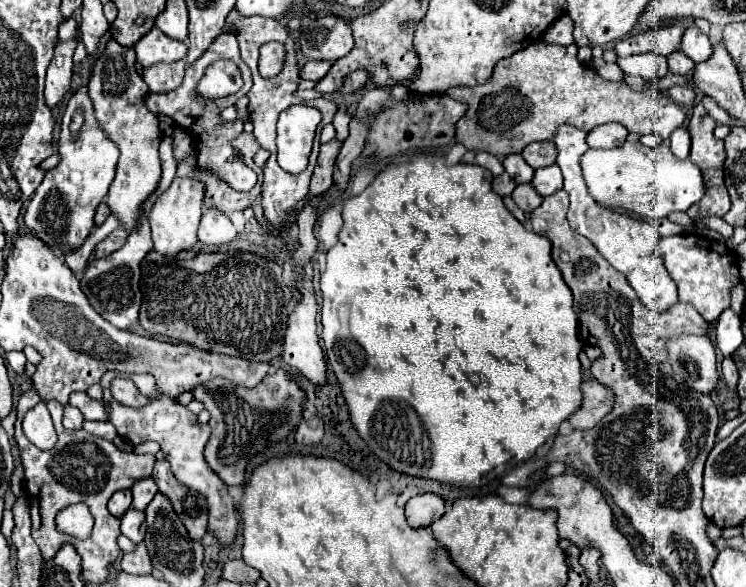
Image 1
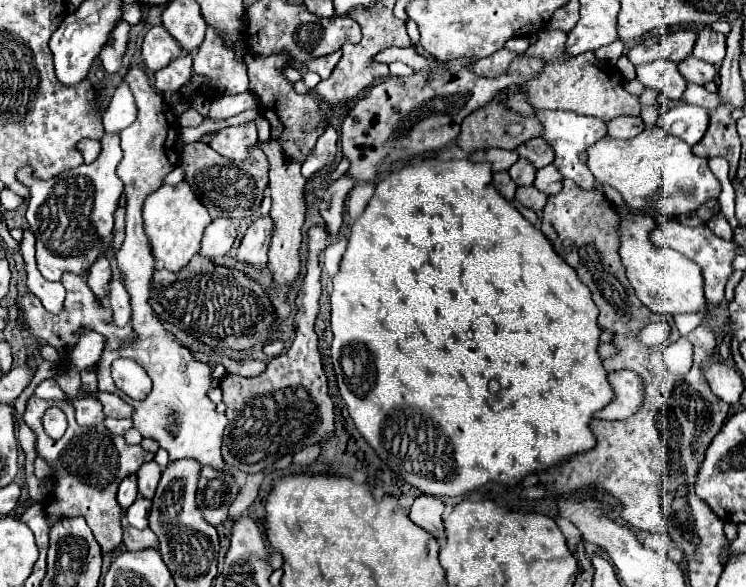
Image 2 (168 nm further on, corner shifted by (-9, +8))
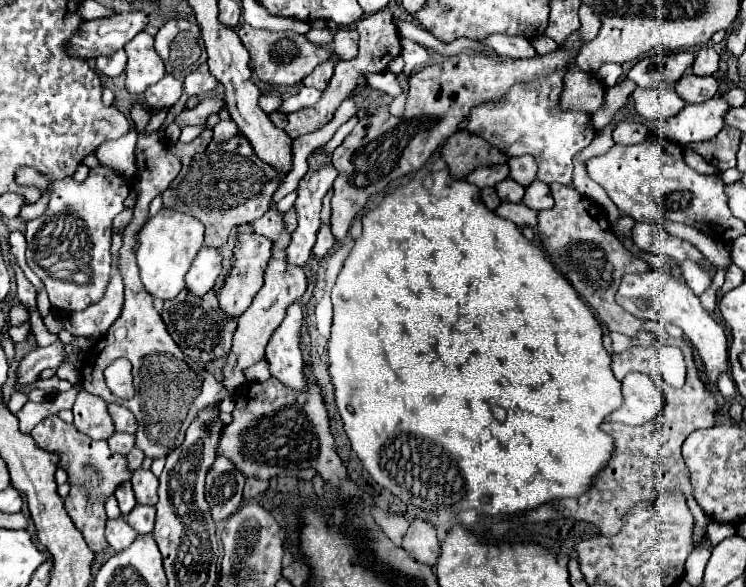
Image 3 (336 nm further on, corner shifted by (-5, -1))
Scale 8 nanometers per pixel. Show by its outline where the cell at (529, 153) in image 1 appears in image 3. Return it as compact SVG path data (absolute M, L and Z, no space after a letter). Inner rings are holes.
M518 156L518 158L510 158L508 160L510 166L510 178L516 180L522 186L528 186L536 180L536 170L538 164L534 162L534 158L530 156Z

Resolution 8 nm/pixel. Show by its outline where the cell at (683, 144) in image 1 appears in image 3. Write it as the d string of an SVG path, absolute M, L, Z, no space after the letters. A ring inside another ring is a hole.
M720 96L700 104L686 104L676 116L662 120L654 130L680 146L704 142L714 138L724 128L722 114L726 110L728 104Z

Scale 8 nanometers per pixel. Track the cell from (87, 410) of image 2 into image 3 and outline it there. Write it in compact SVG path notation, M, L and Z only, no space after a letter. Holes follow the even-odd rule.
M86 390L78 394L72 412L76 430L94 440L106 440L114 432L114 424L106 410L106 402L98 396L88 394Z

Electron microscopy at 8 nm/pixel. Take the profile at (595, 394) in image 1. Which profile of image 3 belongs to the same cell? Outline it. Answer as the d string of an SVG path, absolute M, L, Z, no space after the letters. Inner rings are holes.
M640 372L626 374L626 378L622 380L622 396L624 396L622 406L614 410L606 418L606 422L638 426L654 418L664 406L662 392L654 386L654 382L646 374Z

